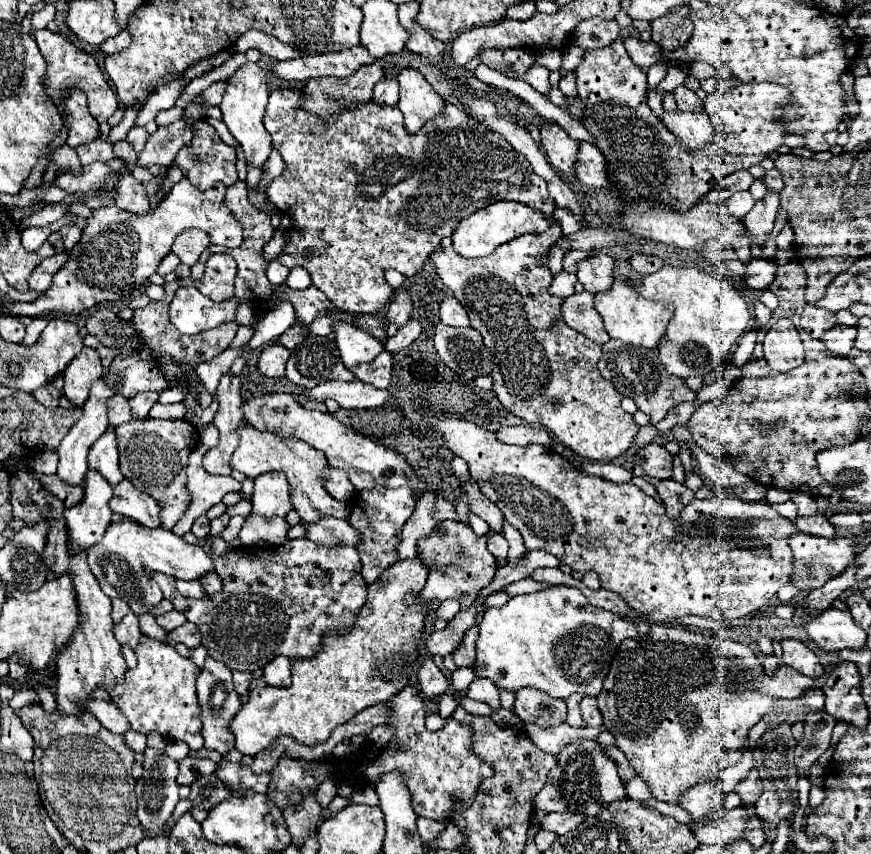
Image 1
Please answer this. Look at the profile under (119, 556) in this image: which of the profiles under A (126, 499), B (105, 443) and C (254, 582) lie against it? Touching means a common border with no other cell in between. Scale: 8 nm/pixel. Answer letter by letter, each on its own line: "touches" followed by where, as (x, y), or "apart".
A: touches (137, 521)
B: apart
C: touches (158, 583)

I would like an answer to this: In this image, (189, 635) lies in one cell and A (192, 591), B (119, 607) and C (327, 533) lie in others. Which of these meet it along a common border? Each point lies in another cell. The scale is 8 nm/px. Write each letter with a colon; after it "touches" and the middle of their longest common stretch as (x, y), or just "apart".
A: apart
B: apart
C: apart

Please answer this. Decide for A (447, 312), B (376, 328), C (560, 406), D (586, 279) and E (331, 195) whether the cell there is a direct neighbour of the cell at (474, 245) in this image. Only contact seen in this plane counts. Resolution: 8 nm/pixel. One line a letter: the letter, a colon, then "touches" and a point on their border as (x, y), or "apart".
A: apart
B: apart
C: touches (499, 245)
D: apart
E: touches (503, 200)

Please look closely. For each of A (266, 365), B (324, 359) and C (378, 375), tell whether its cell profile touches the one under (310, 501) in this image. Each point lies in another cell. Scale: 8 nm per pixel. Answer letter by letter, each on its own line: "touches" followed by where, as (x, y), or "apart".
A: apart
B: apart
C: apart

